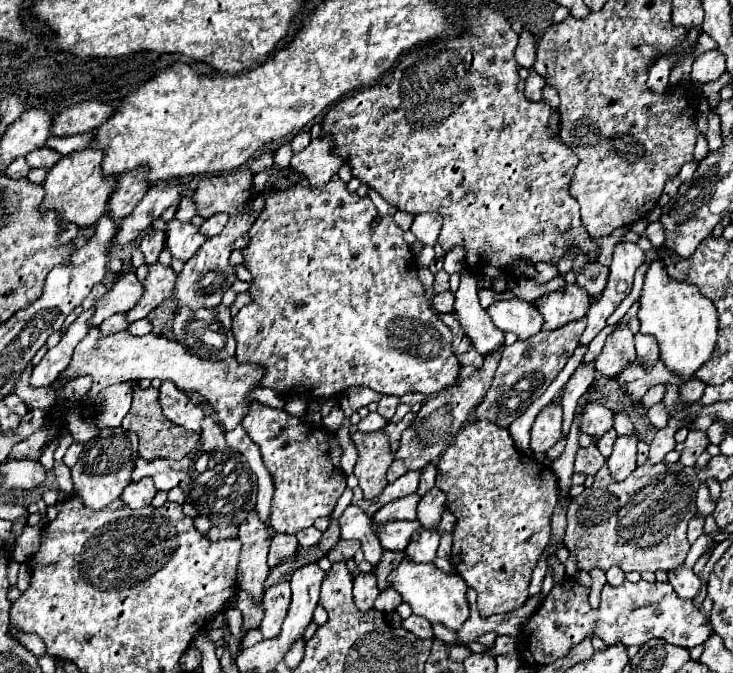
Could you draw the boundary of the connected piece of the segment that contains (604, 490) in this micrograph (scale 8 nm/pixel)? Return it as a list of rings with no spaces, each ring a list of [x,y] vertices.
[[[645,462],[637,466],[629,478],[623,482],[615,482],[609,474],[607,464],[595,474],[595,482],[591,488],[571,500],[567,508],[567,532],[563,544],[569,548],[571,556],[577,558],[579,570],[609,570],[611,566],[619,566],[623,572],[645,572],[645,570],[671,570],[685,562],[689,552],[687,542],[687,524],[695,514],[695,498],[701,480],[693,466],[683,466],[681,462],[667,464],[651,464]]]

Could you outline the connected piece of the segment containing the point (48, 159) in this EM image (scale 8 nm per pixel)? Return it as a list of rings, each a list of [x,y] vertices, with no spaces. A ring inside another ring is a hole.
[[[39,148],[35,152],[31,152],[31,156],[25,156],[29,168],[51,168],[61,156],[51,152],[49,148]]]

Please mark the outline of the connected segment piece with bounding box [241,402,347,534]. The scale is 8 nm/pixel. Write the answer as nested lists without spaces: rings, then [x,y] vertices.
[[[253,402],[249,414],[241,422],[247,434],[259,444],[265,468],[271,472],[275,492],[271,500],[271,528],[273,532],[297,534],[303,528],[313,526],[321,516],[329,516],[347,488],[345,474],[341,470],[341,446],[337,434],[307,422],[305,418],[295,418],[285,410],[269,408],[265,404]]]

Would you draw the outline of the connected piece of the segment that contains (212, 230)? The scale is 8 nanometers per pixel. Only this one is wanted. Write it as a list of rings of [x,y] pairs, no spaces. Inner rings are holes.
[[[213,214],[211,218],[207,218],[205,224],[201,224],[201,232],[203,232],[205,236],[209,236],[209,238],[211,238],[211,236],[217,236],[217,234],[221,234],[221,230],[225,228],[227,220],[229,220],[227,214]]]

